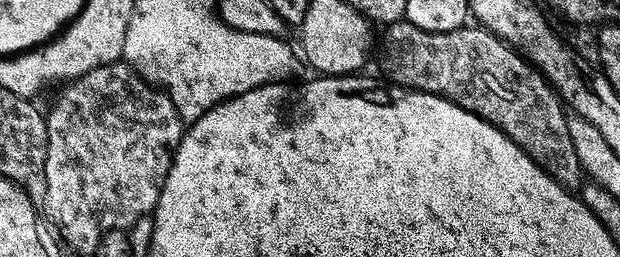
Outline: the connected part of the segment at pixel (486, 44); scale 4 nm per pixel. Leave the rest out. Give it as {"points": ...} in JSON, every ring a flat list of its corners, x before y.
{"points":[[404,18,394,24,385,25,382,36,382,72,391,84,400,84,403,88,414,88,418,92,436,94,448,102,456,102,464,110,476,114,496,126,524,154,528,154,556,182,574,190,583,183,584,171,581,159,576,156,572,137,568,132,568,112,558,93,547,83,545,76,526,58,505,44,499,36,494,36,481,26,467,26,447,32,429,32,412,26]]}

